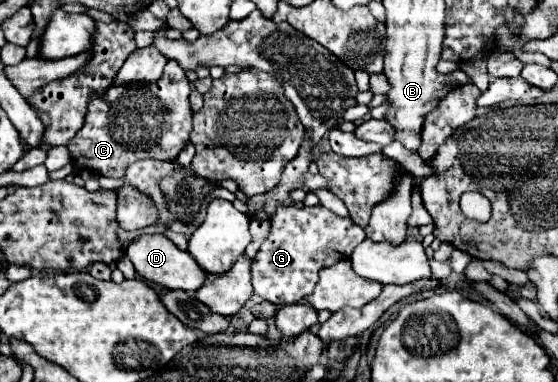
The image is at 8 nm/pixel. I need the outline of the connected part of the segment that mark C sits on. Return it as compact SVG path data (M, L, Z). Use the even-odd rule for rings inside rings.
M168 61L164 75L154 85L122 85L110 89L110 103L104 97L92 97L86 123L78 135L70 141L68 149L78 169L90 169L104 177L124 179L126 167L140 159L162 159L178 157L186 145L186 129L192 129L192 121L186 121L186 109L190 107L186 85L190 85L186 71L176 63ZM136 107L156 107L136 109ZM166 107L166 109L160 109Z

